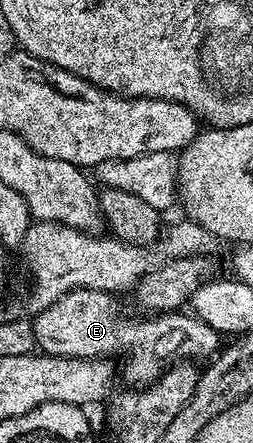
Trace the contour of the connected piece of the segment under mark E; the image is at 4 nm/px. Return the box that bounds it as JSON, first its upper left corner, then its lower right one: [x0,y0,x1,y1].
[31,288,222,389]

